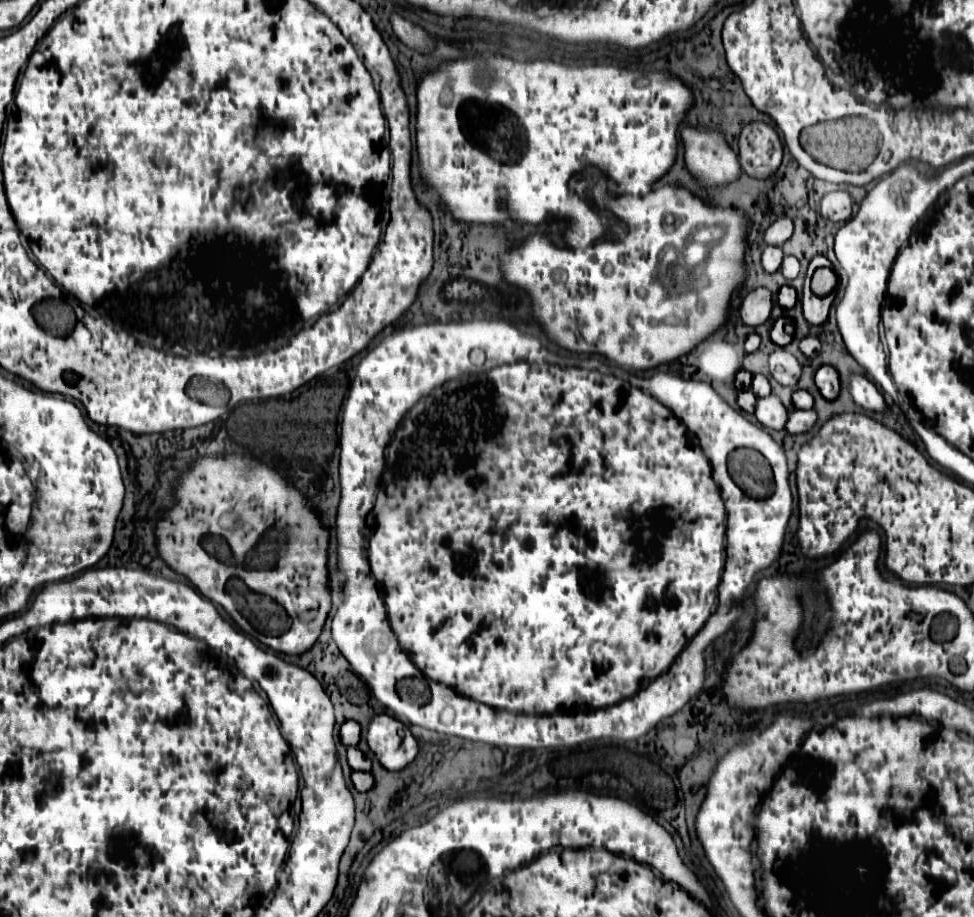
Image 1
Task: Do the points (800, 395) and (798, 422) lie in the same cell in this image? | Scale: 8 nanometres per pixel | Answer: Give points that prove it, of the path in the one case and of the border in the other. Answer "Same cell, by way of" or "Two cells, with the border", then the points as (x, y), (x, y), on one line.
Two cells, with the border (793, 409), (813, 409)

